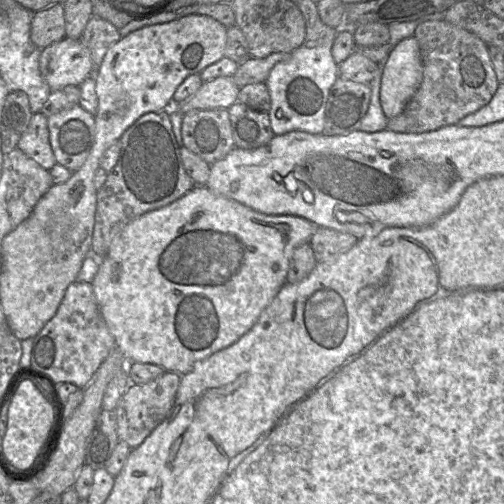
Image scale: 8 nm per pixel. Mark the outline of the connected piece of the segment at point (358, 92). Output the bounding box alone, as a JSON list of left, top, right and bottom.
[322,76,370,135]

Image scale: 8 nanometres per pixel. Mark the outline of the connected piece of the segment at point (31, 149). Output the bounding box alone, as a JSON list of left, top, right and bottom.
[17,112,57,171]

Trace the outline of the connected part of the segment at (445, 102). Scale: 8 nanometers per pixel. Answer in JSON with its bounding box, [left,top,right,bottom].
[387,20,499,133]

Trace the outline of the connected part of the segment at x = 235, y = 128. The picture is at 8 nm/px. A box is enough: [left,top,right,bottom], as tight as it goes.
[228,102,275,149]

